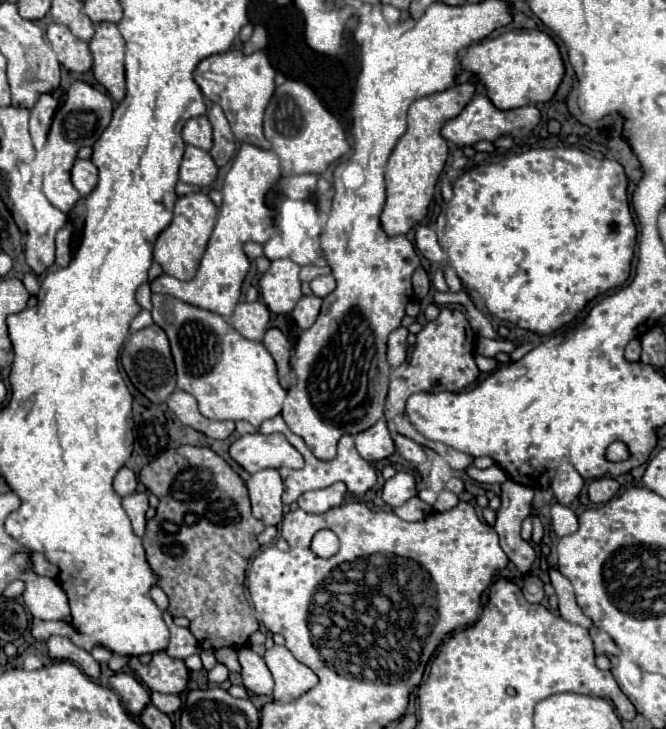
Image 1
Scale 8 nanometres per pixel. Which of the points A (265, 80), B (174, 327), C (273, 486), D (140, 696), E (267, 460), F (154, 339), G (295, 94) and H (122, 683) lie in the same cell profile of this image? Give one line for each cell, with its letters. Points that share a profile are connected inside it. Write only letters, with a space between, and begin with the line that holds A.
A
B
C
D H
E
F
G

